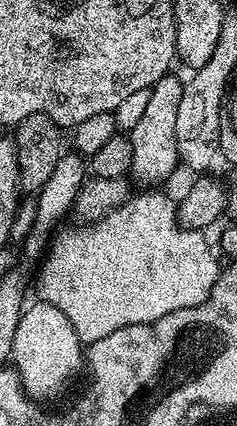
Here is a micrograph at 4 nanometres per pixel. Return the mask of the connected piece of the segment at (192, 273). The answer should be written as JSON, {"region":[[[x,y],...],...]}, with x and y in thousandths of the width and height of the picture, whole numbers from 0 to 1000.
{"region":[[[726,467],[700,469],[684,479],[684,498],[599,498],[586,507],[498,507],[515,502],[451,502],[426,516],[384,523],[363,535],[329,535],[316,545],[278,545],[262,556],[249,552],[224,577],[207,585],[203,603],[190,608],[177,634],[177,695],[173,702],[190,711],[236,718],[236,728],[253,728],[253,737],[270,737],[270,746],[287,746],[287,756],[304,756],[304,765],[321,775],[333,791],[354,803],[392,803],[422,793],[456,793],[456,784],[473,784],[489,775],[506,775],[523,765],[574,765],[578,761],[637,761],[646,751],[692,746],[709,737],[726,737],[743,728],[776,728],[781,723],[823,723],[865,709],[886,697],[886,685],[916,664],[928,646],[928,617],[903,603],[903,592],[886,585],[886,573],[865,563],[848,542],[814,535],[776,535],[751,523],[751,481]]]}

